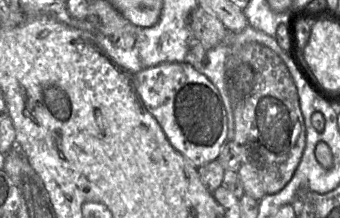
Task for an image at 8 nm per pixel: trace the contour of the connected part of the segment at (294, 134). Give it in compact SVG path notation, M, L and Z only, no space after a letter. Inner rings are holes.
M246 43L239 48L232 48L232 49L233 52L230 54L226 62L226 78L227 78L230 104L234 119L233 142L237 146L237 156L241 162L241 165L249 166L253 170L253 172L257 175L265 194L266 195L274 194L283 189L285 185L290 181L301 160L305 148L306 130L305 130L303 115L299 105L299 97L297 89L287 66L284 64L281 58L277 54L275 54L270 48L259 43Z

